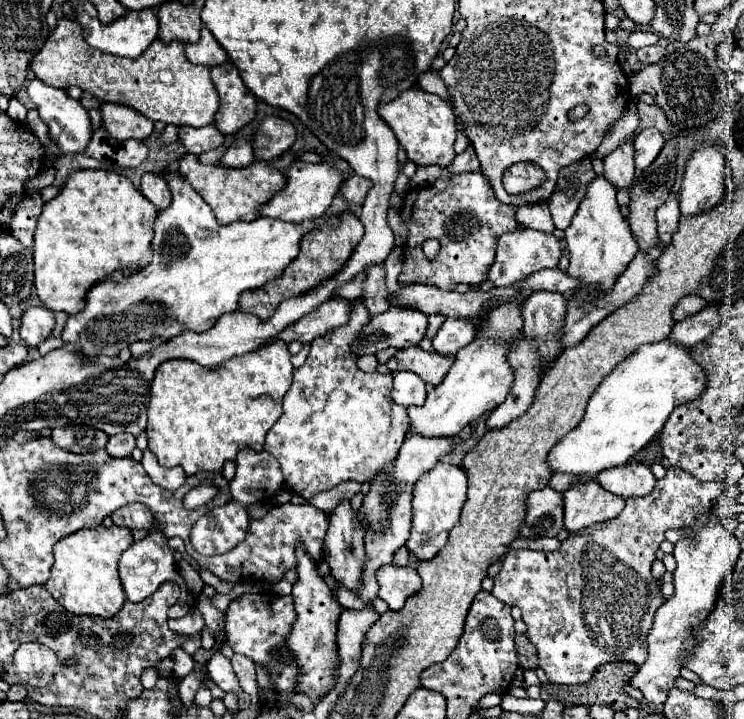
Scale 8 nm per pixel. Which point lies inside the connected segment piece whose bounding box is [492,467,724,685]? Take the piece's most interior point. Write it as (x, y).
(592, 601)

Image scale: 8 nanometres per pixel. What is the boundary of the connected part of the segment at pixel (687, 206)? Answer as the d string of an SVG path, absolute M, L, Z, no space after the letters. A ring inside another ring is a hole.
M706 145L692 153L680 191L680 213L700 215L710 211L726 193L726 163L718 147Z

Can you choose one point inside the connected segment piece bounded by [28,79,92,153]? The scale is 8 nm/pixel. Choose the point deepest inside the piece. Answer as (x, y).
(70, 127)

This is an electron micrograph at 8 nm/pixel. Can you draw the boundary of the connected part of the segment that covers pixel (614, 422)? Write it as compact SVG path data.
M664 339L660 343L648 343L640 345L636 353L626 357L594 391L594 395L588 401L586 415L580 421L580 425L564 435L560 443L550 451L548 463L558 473L592 473L598 475L604 469L612 469L618 465L624 465L632 455L636 455L668 421L670 413L684 405L694 401L706 387L706 373L700 369L700 365L692 359L690 349L684 349L682 345L676 345L672 339Z

